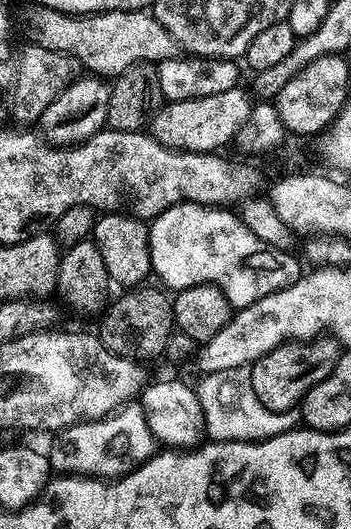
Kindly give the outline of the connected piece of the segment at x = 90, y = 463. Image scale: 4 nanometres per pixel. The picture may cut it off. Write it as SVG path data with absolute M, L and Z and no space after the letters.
M132 401L120 407L114 413L99 419L92 419L87 423L75 423L72 427L66 427L64 431L54 436L55 444L49 450L52 472L65 475L89 475L114 479L125 475L129 471L147 462L157 451L157 440L155 434L149 429L149 425L143 416L143 409L138 402Z

